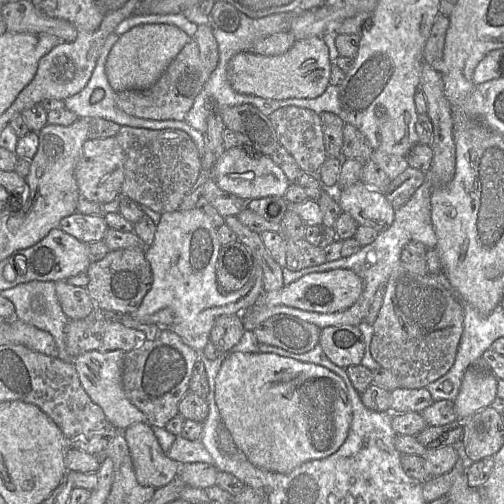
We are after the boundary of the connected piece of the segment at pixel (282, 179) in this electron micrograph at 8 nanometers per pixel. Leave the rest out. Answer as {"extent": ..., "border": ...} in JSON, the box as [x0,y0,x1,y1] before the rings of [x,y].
{"extent":[210,147,291,201],"border":[[[238,147],[225,150],[210,171],[218,187],[241,199],[250,201],[269,196],[283,197],[291,184],[283,170],[277,166],[270,156],[261,155],[258,159],[250,158]]]}

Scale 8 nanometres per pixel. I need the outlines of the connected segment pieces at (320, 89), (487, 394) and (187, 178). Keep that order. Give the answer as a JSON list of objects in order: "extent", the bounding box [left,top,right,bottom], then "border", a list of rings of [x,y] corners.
[{"extent":[228,37,332,99],"border":[[[321,37],[296,40],[289,50],[281,55],[263,56],[251,52],[237,53],[229,62],[228,78],[232,88],[239,94],[258,96],[266,99],[313,99],[320,96],[330,85],[332,62],[329,48]]]},{"extent":[454,367,498,422],"border":[[[468,367],[454,401],[457,421],[463,422],[477,411],[491,406],[497,397],[497,385],[498,379],[491,371]]]},{"extent":[116,126,201,214],"border":[[[122,126],[116,136],[125,155],[125,180],[121,196],[164,214],[179,209],[197,181],[201,160],[196,144],[178,129],[150,130]]]}]

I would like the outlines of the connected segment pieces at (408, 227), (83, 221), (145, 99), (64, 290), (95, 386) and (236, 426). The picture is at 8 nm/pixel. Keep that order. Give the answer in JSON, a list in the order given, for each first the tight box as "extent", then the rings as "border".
[{"extent":[241,177,437,331],"border":[[[425,177],[422,185],[414,192],[407,203],[401,208],[395,210],[395,219],[392,225],[388,229],[380,232],[375,241],[373,241],[371,244],[361,247],[357,253],[349,257],[341,257],[338,260],[326,261],[325,263],[318,266],[303,268],[297,271],[291,271],[286,267],[282,269],[284,285],[289,285],[299,278],[314,272],[325,272],[335,269],[352,270],[363,280],[363,291],[359,299],[351,307],[346,310],[334,313],[317,313],[289,307],[286,305],[277,305],[272,307],[252,307],[248,311],[244,311],[241,314],[245,330],[253,331],[262,322],[279,314],[295,316],[301,320],[313,323],[320,329],[329,326],[341,325],[358,326],[362,321],[364,321],[378,288],[386,287],[387,281],[393,269],[401,263],[401,253],[403,247],[410,241],[419,241],[423,243],[427,249],[436,248],[437,237],[434,231],[432,220],[429,219],[429,217],[431,217],[431,192],[431,181]]]},{"extent":[59,212,109,244],"border":[[[75,212],[61,219],[59,228],[79,241],[88,244],[102,241],[109,226],[102,216]]]},{"extent":[117,39,210,121],"border":[[[191,39],[150,89],[119,92],[117,106],[125,113],[139,118],[183,121],[210,75],[201,60],[197,43]]]},{"extent":[55,280,96,320],"border":[[[66,280],[55,284],[57,299],[69,320],[85,318],[95,311],[96,305],[86,287],[68,284]]]},{"extent":[72,350,147,431],"border":[[[92,350],[80,354],[72,359],[72,362],[78,373],[81,385],[91,398],[91,400],[100,406],[111,426],[119,431],[124,431],[135,423],[146,423],[147,417],[126,397],[123,389],[123,367],[125,352],[114,350],[108,352],[99,352]]]},{"extent":[215,352,353,473],"border":[[[236,352],[223,362],[215,386],[215,400],[222,424],[248,461],[262,470],[289,473],[304,462],[333,454],[348,436],[353,419],[348,389],[339,375],[323,366],[274,353]]]}]

